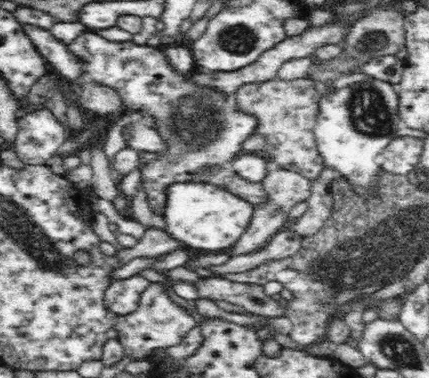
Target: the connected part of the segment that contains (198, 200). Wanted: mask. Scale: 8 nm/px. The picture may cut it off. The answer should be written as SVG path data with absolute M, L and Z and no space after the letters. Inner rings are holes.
M179 182L167 188L167 208L162 213L165 231L193 250L221 251L232 247L253 220L255 204L227 187L206 182Z

